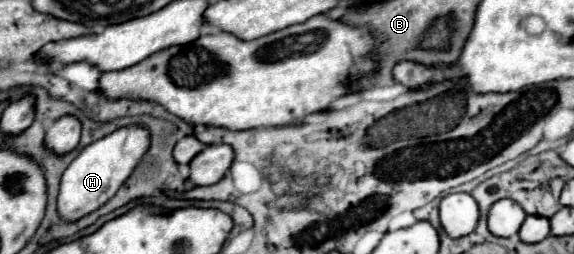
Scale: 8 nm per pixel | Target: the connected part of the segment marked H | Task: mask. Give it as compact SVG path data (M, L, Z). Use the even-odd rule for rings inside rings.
M142 125L120 127L114 133L86 145L80 155L68 165L62 175L60 195L58 195L58 213L66 221L76 221L100 205L104 205L120 185L130 177L134 167L140 163L144 153L150 149L150 131Z

